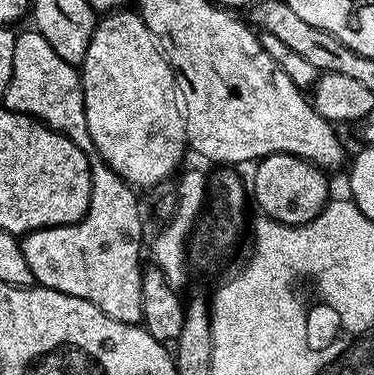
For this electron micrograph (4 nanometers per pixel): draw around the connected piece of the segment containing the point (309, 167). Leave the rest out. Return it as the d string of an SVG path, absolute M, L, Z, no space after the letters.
M274 153L262 158L255 167L253 201L259 204L264 218L280 221L282 225L308 225L327 205L328 174L310 161L288 153Z

